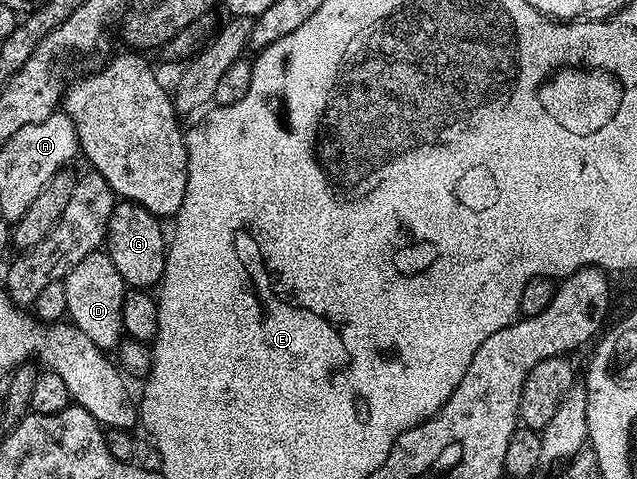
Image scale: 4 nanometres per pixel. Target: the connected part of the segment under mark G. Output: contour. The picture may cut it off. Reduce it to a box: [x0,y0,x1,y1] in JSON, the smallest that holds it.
[104,200,167,291]

